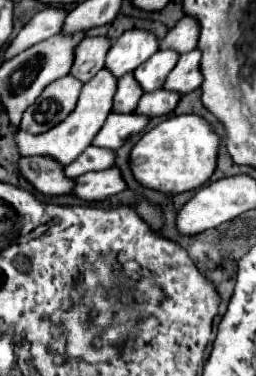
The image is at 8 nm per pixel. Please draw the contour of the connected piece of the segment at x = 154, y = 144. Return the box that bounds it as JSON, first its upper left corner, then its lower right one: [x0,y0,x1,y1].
[129,115,219,193]

